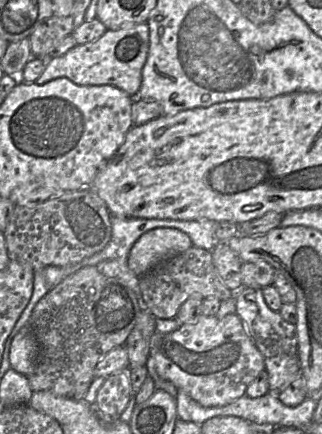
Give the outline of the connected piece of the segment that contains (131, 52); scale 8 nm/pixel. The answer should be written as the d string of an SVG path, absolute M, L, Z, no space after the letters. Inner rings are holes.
M147 22L127 25L116 30L106 30L97 40L77 44L62 56L47 59L46 67L35 81L39 85L65 77L81 86L112 85L137 98L142 81L142 68L149 50L149 26Z

